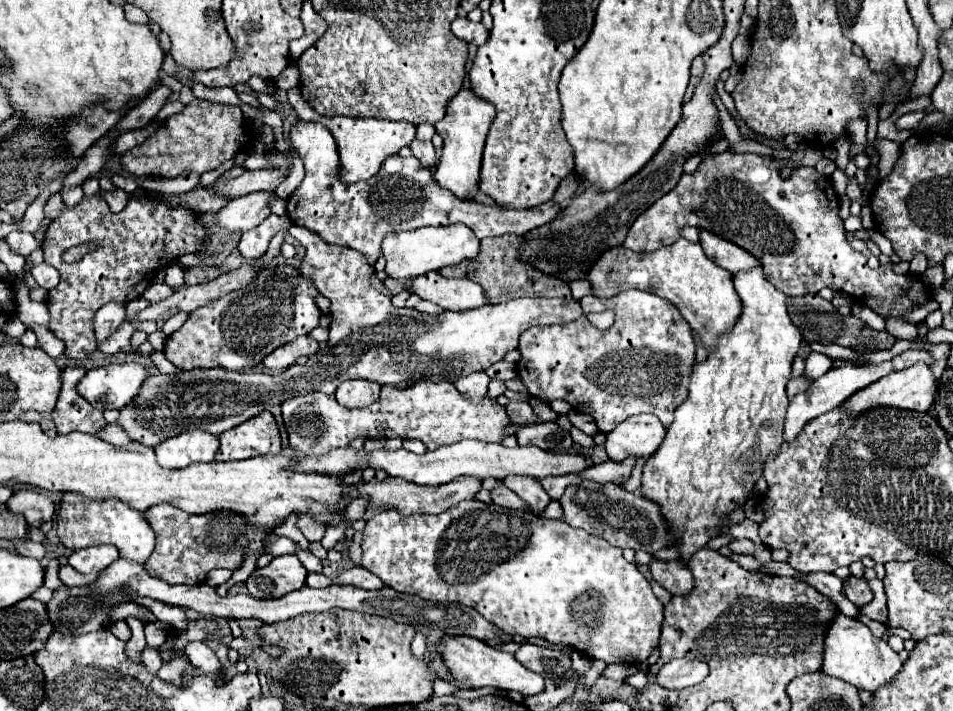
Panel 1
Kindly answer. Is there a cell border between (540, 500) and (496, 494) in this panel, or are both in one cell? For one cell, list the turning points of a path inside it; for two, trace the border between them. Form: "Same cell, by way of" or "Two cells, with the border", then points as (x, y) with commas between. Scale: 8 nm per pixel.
Two cells, with the border (501, 483), (505, 484), (509, 489), (511, 489), (511, 491), (513, 491), (513, 493), (516, 493), (523, 501), (525, 501), (528, 510)

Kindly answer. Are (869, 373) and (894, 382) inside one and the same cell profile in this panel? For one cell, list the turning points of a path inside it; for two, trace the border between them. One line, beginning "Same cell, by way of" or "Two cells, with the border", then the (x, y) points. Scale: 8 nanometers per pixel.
Two cells, with the border (860, 391), (893, 371), (908, 368)

